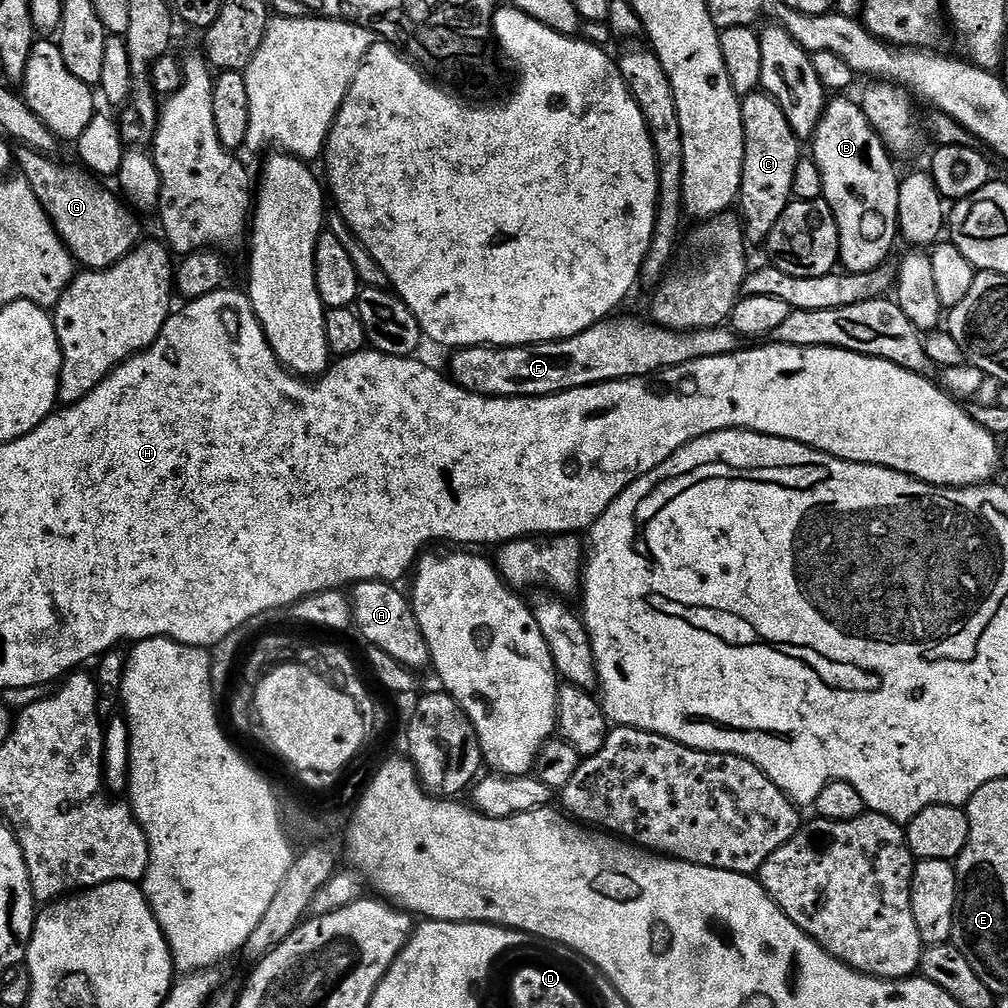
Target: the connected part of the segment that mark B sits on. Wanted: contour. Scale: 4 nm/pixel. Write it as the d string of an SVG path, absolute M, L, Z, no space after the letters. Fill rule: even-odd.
M840 94L825 103L810 147L824 187L822 198L830 206L838 226L839 263L842 268L844 264L845 273L857 276L883 269L898 241L901 177L896 176L893 157L874 126L870 126L863 107L846 97Z

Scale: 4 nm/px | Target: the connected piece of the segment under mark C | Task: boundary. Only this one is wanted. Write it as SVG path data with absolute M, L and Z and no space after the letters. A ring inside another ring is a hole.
M757 90L743 97L740 109L744 127L744 165L742 166L742 186L738 197L738 208L742 213L747 243L763 245L768 239L770 230L774 230L774 222L782 218L782 210L786 210L786 206L794 199L792 187L796 184L796 163L800 160L802 144L797 140L794 130L790 130L790 122L786 122L786 114L782 114L780 103L767 92Z

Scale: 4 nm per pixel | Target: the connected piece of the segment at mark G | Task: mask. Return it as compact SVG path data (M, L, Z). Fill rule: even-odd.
M19 147L15 153L16 164L22 170L23 179L27 181L31 189L34 190L35 196L42 202L43 208L52 219L56 232L63 238L68 251L71 252L73 259L79 265L91 271L108 268L132 252L141 243L144 234L142 234L142 224L136 218L138 217L137 213L132 211L118 196L117 199L108 189L98 184L95 185L92 182L93 177L87 171L79 170L79 173L56 161L55 157L30 147Z

